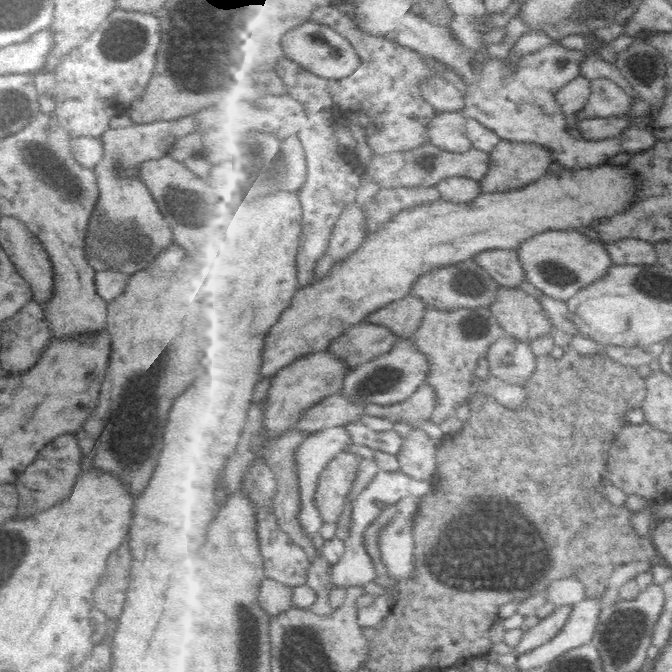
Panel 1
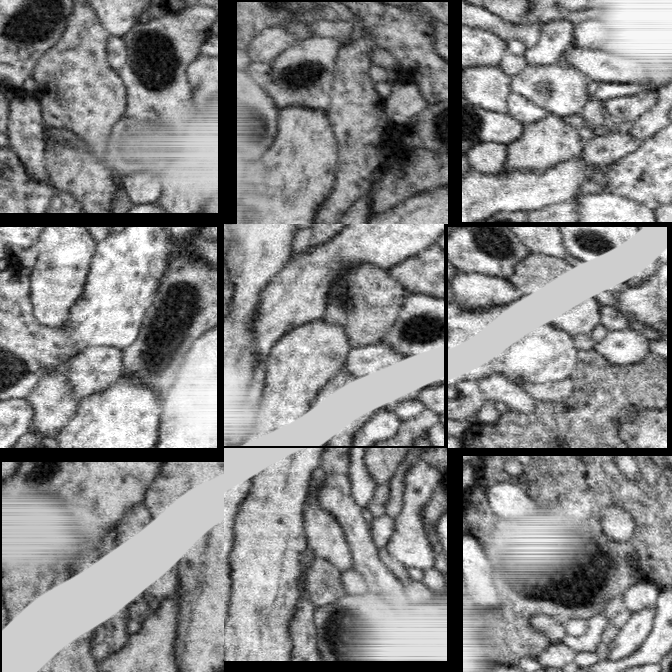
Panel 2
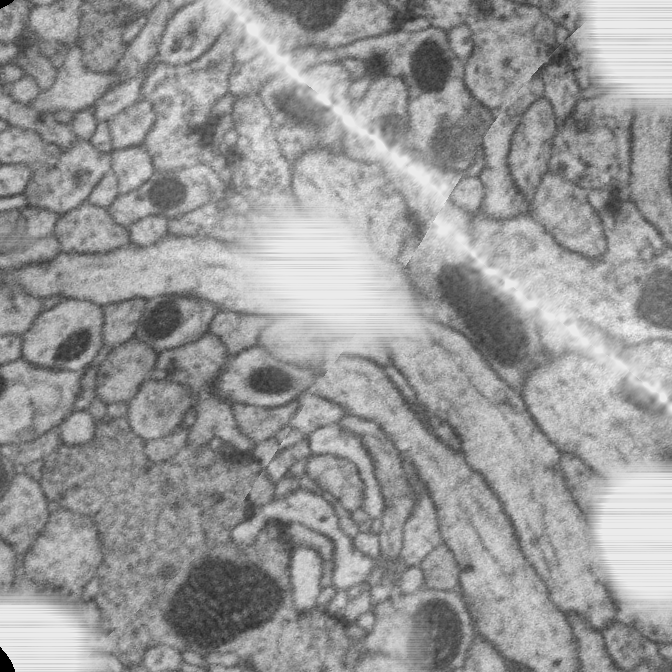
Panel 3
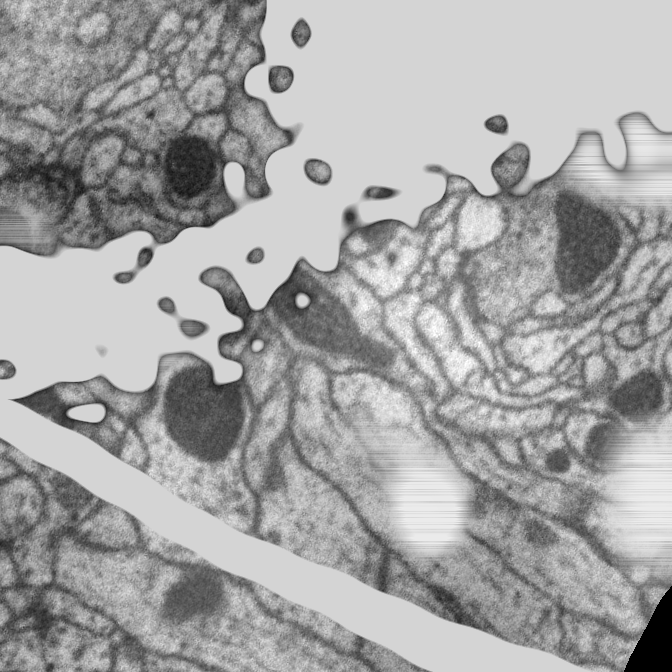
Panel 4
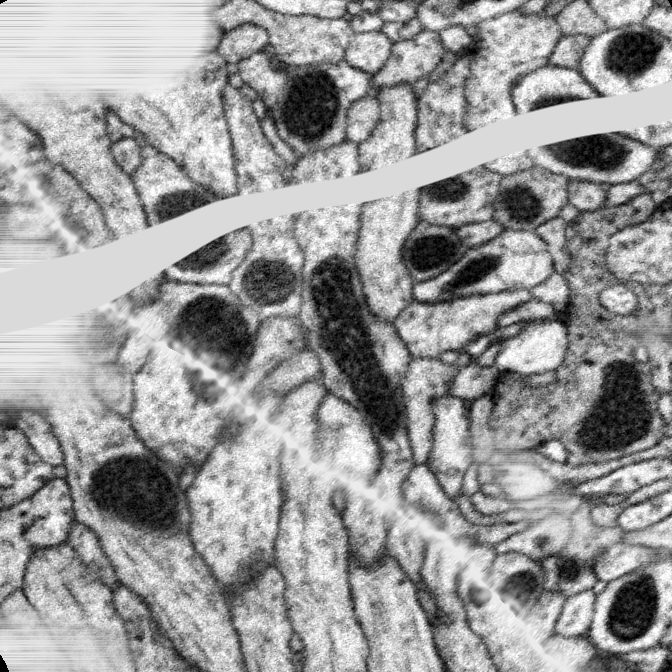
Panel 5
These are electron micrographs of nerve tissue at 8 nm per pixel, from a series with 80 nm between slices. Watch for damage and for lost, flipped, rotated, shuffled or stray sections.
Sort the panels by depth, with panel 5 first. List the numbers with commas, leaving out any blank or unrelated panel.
5, 4, 2, 3, 1

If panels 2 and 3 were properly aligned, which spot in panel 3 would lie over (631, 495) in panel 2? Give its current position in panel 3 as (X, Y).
(142, 555)

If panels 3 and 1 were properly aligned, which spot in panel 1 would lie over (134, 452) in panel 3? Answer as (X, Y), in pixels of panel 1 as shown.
(545, 396)

